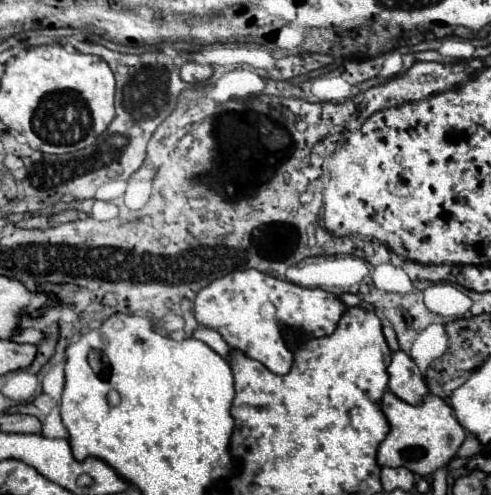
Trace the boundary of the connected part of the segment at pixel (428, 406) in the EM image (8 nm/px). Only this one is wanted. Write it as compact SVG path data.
M386 391L382 397L382 413L388 419L390 433L378 447L376 461L380 467L406 467L418 477L430 477L458 453L466 437L464 427L454 419L452 409L436 395L426 395L424 403L414 407Z

